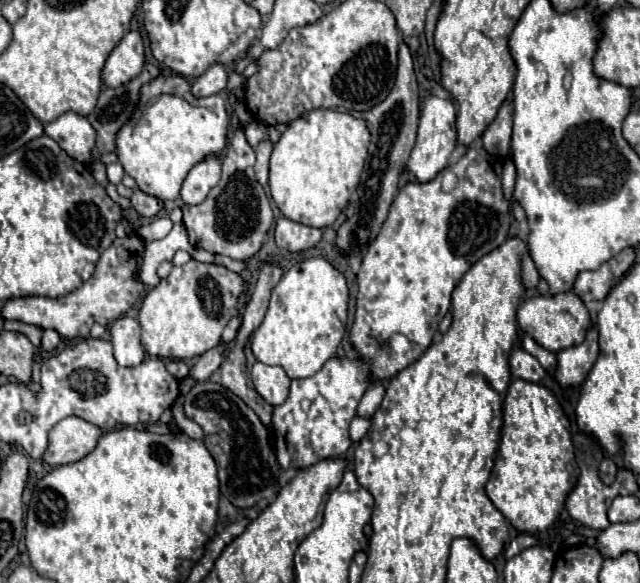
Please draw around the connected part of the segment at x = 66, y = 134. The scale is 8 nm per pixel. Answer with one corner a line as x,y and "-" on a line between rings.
66,112
54,122
44,126
44,132
54,138
70,158
88,164
92,160
92,148
96,142
96,130
84,116

